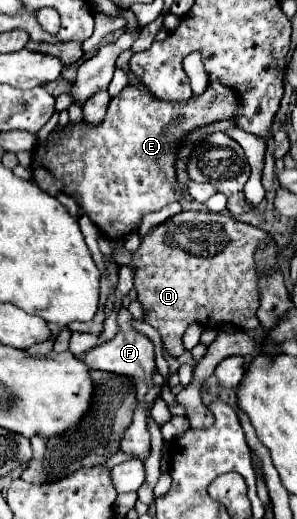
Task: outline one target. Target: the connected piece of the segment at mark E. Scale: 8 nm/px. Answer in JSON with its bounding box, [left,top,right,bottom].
[30,80,242,240]

